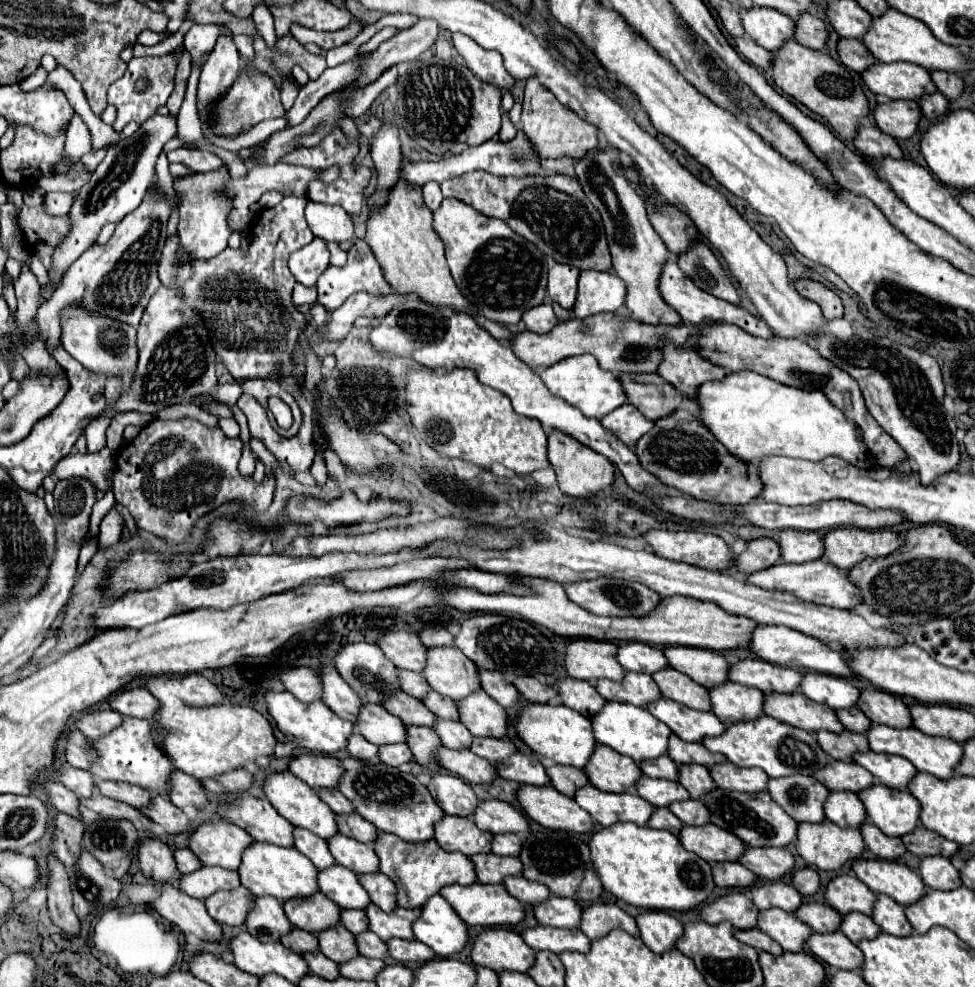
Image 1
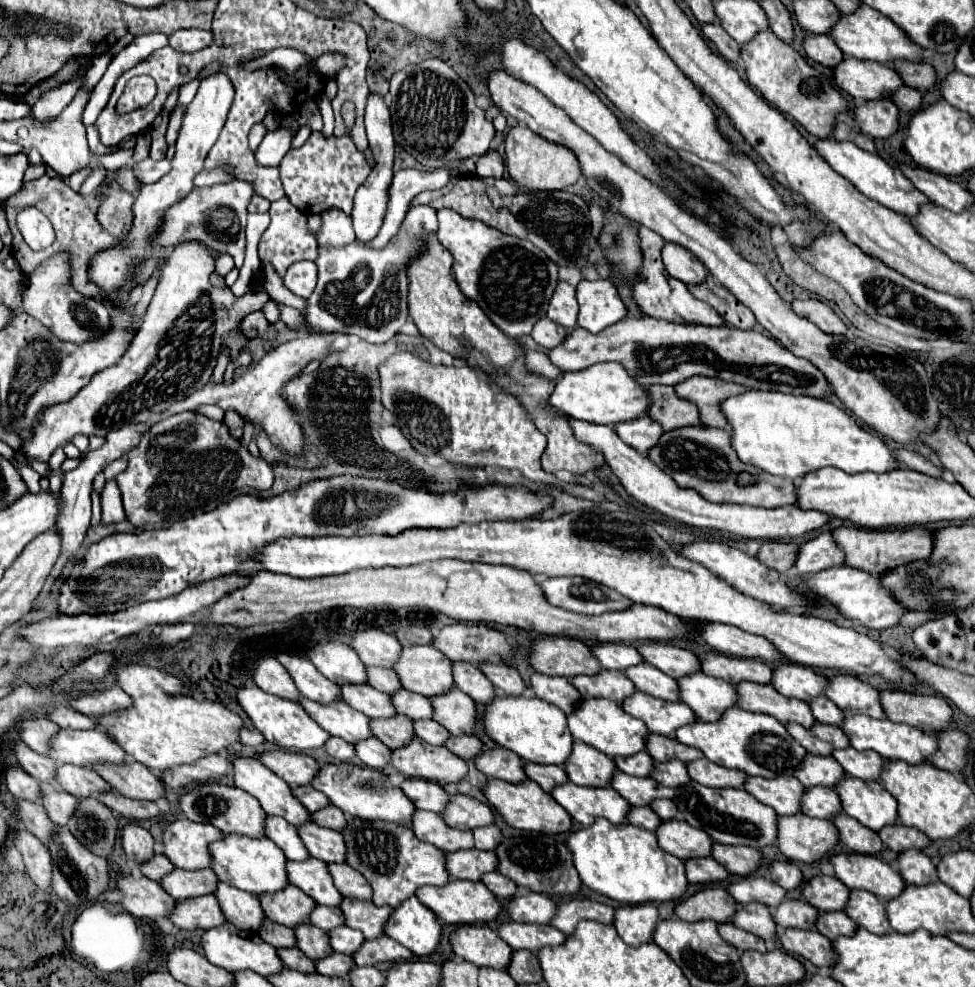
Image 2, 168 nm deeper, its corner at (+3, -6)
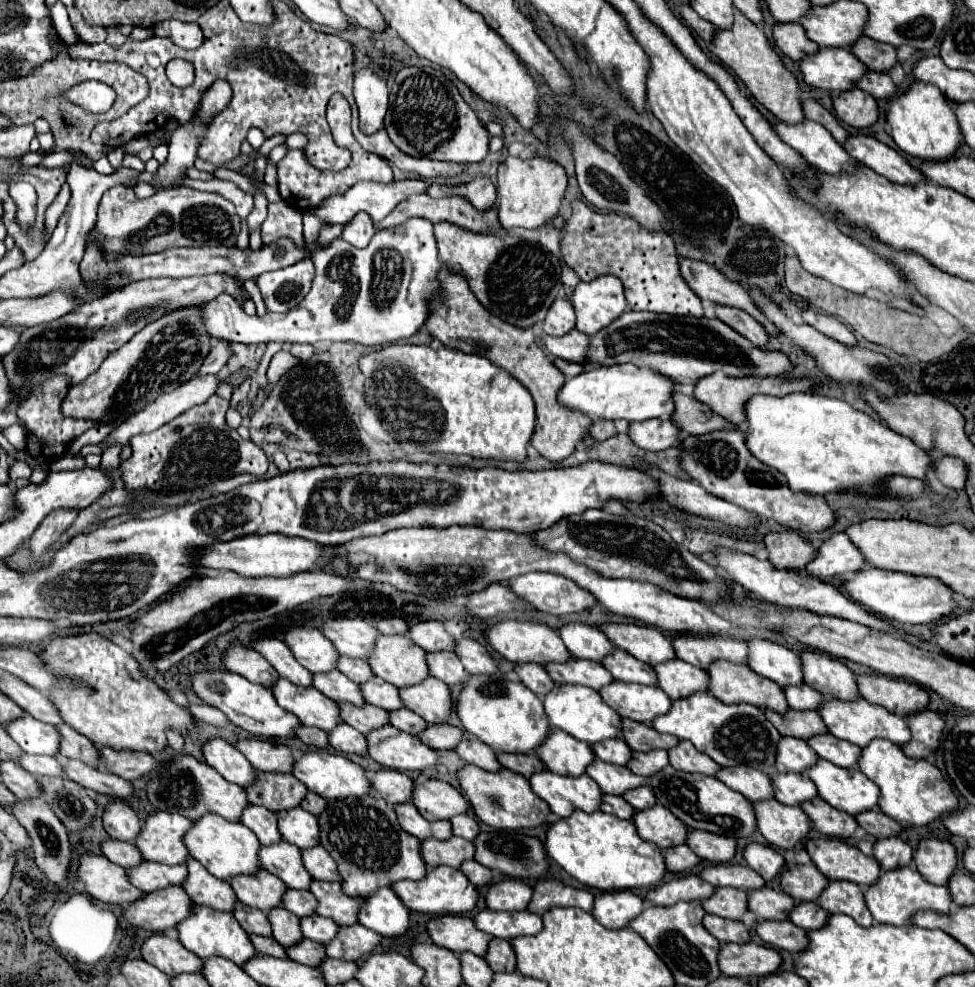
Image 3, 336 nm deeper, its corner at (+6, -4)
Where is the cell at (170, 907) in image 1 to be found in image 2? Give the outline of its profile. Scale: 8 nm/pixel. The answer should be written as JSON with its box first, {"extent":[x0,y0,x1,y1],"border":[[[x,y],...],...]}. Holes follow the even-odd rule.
{"extent":[118,876,178,920],"border":[[[122,876],[118,878],[118,888],[124,894],[122,906],[138,918],[164,920],[174,912],[178,904],[170,894],[166,894],[160,882],[150,878],[134,880],[132,876]]]}

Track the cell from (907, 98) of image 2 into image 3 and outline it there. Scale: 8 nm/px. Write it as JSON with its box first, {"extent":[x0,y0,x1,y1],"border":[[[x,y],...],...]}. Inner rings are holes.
{"extent":[855,70,897,100],"border":[[[867,70],[855,84],[857,88],[869,92],[873,98],[881,98],[881,100],[887,100],[891,96],[895,96],[897,88],[893,84],[893,80],[889,78],[887,72],[873,72],[873,70]]]}

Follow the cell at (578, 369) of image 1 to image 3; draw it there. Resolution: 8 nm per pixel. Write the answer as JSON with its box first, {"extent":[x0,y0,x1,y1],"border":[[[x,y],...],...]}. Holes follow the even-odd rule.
{"extent":[559,364,675,422],"border":[[[615,364],[615,366],[599,366],[593,370],[585,370],[583,374],[565,382],[559,392],[559,402],[581,410],[583,414],[617,420],[625,418],[631,422],[643,422],[649,418],[671,418],[675,382],[667,376],[659,374],[653,368],[639,368],[635,364]]]}

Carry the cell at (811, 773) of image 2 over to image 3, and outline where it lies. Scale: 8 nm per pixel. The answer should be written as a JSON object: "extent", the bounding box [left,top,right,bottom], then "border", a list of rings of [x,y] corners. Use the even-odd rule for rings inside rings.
{"extent":[775,736,817,772],"border":[[[783,736],[777,742],[775,768],[779,772],[805,772],[811,764],[815,764],[815,760],[817,756],[811,752],[805,740]]]}

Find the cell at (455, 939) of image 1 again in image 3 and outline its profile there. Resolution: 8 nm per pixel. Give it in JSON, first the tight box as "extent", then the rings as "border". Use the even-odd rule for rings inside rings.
{"extent":[357,888,409,936],"border":[[[379,888],[363,898],[357,922],[381,936],[401,936],[409,928],[409,910],[391,888]]]}

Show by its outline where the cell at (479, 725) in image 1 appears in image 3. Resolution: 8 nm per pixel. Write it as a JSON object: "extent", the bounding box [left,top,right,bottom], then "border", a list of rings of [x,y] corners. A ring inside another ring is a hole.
{"extent":[399,676,453,724],"border":[[[427,676],[427,680],[415,684],[413,688],[399,688],[399,696],[405,708],[419,714],[427,724],[445,722],[453,710],[449,686],[433,676]]]}

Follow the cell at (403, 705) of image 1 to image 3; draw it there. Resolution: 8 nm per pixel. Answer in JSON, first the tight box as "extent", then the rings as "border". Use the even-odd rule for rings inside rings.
{"extent":[313,670,365,706],"border":[[[335,670],[313,674],[313,688],[317,688],[321,694],[335,702],[351,702],[355,706],[365,702],[359,692],[359,686]]]}

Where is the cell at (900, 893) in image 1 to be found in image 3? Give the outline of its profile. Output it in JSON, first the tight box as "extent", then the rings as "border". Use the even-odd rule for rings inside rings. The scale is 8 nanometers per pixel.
{"extent":[805,838,881,886],"border":[[[807,838],[805,848],[817,870],[829,880],[849,880],[871,886],[881,876],[875,858],[865,856],[853,844],[839,838]]]}

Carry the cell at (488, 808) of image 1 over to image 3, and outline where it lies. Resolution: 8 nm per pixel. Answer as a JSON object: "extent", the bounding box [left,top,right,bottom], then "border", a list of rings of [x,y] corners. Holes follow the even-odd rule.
{"extent":[411,780,469,820],"border":[[[413,780],[413,796],[411,804],[425,816],[427,820],[449,820],[449,816],[469,812],[469,804],[461,792],[457,792],[451,784],[443,780]]]}

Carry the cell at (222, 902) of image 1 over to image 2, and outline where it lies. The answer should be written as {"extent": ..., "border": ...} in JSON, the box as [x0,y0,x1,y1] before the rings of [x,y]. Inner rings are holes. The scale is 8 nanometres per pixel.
{"extent":[170,894,226,930],"border":[[[206,894],[202,898],[178,902],[178,910],[174,910],[170,920],[182,930],[210,930],[214,926],[222,926],[226,922],[226,916],[222,916],[218,900],[212,894]]]}

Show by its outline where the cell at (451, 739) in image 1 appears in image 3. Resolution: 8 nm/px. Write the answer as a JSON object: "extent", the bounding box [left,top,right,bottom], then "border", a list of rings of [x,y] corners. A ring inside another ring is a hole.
{"extent":[389,708,427,734],"border":[[[407,708],[391,710],[389,712],[389,724],[403,730],[403,732],[409,732],[409,734],[419,734],[419,730],[423,730],[427,726],[427,722],[421,716],[415,716]]]}

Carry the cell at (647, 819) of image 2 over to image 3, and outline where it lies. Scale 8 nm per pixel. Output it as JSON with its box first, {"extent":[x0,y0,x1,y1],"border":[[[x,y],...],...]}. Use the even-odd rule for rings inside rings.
{"extent":[599,794,635,820],"border":[[[603,794],[599,810],[607,812],[607,814],[613,814],[617,818],[625,818],[625,820],[629,820],[633,816],[633,812],[635,812],[631,808],[631,804],[627,804],[621,796],[611,796],[611,794]]]}

